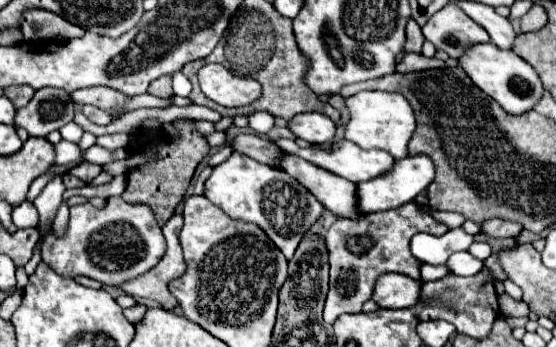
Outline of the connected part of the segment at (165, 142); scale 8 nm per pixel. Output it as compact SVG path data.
M179 118L171 124L177 130L177 136L167 136L163 130L161 132L141 130L139 132L137 146L133 146L131 150L139 152L139 150L155 148L155 156L149 162L139 164L139 166L135 166L127 172L127 188L121 194L125 202L131 202L131 204L143 202L143 204L147 204L153 210L159 226L163 226L175 214L175 208L183 200L183 196L189 188L189 182L195 174L197 164L211 152L211 146L209 146L207 138L195 128L195 120Z

